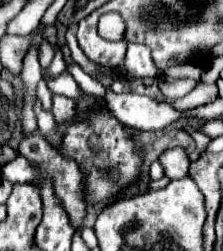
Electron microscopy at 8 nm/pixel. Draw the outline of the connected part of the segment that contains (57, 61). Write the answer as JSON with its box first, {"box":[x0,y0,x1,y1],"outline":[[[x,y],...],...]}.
{"box":[43,51,65,79],"outline":[[[57,51],[55,53],[55,57],[53,57],[53,61],[51,61],[51,65],[43,71],[43,75],[45,75],[45,79],[55,79],[57,75],[61,75],[65,71],[65,63],[63,63],[63,57],[61,57],[61,53]]]}

